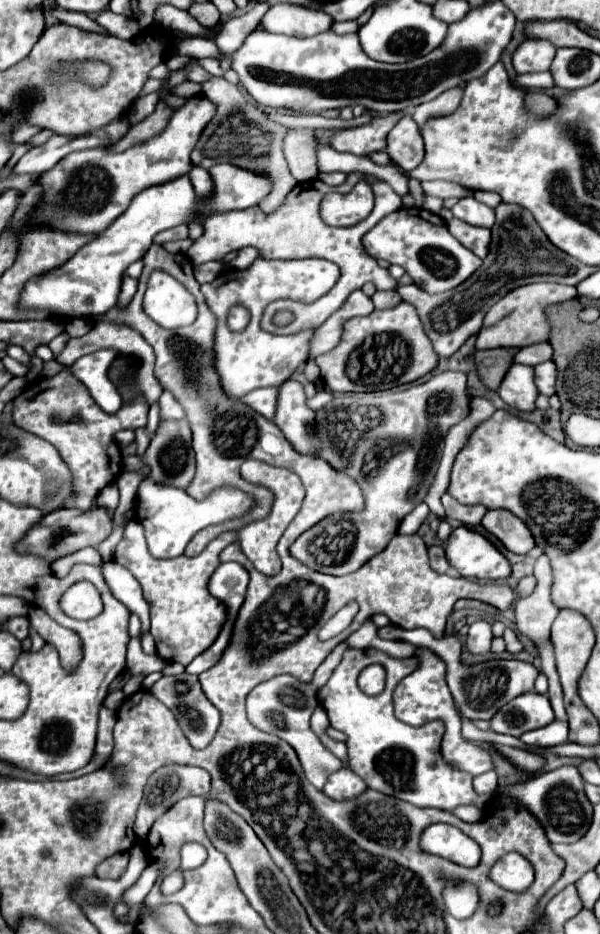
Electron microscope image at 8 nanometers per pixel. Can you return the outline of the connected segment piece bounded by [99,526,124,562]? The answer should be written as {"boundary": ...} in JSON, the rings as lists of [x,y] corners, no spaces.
{"boundary":[[[116,526],[112,534],[99,545],[100,555],[105,562],[109,562],[113,560],[115,549],[122,539],[121,535],[123,535],[124,526]]]}

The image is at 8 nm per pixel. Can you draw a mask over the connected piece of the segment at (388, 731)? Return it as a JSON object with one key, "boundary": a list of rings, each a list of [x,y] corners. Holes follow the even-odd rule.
{"boundary":[[[350,648],[344,654],[342,664],[334,670],[328,684],[318,692],[318,700],[328,714],[330,726],[348,734],[348,758],[344,760],[344,766],[358,774],[368,788],[380,790],[382,794],[400,798],[418,808],[438,808],[452,812],[456,806],[470,804],[484,810],[488,806],[486,802],[492,800],[492,794],[476,794],[472,776],[454,770],[454,766],[448,764],[440,752],[444,724],[440,724],[440,720],[432,720],[414,728],[394,718],[392,690],[404,676],[416,670],[416,664],[418,658],[414,656],[396,660],[374,648]],[[370,664],[382,664],[388,670],[386,688],[378,696],[366,696],[356,684],[358,674]]]}

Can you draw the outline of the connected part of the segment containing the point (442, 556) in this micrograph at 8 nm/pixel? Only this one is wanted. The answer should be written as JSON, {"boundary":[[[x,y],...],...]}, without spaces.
{"boundary":[[[430,546],[428,550],[428,557],[432,570],[444,574],[448,568],[450,568],[450,562],[446,558],[446,552],[444,552],[444,546]]]}

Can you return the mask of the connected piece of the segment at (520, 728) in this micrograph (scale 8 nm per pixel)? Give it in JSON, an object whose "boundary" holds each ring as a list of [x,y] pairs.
{"boundary":[[[528,692],[502,706],[490,720],[490,726],[494,732],[500,734],[522,736],[528,730],[548,726],[548,722],[552,720],[554,712],[550,708],[548,698],[536,692]]]}

